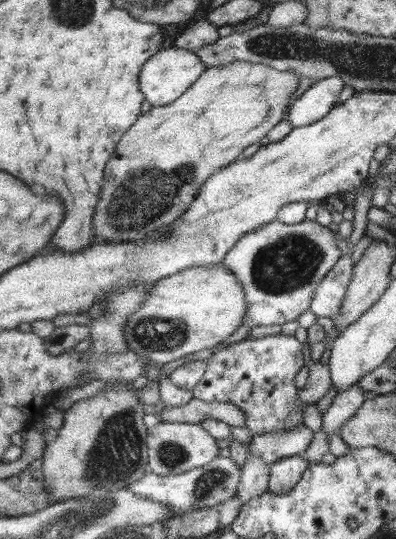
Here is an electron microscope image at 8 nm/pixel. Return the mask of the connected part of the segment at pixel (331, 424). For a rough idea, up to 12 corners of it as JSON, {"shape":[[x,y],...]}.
{"shape":[[357,384],[337,393],[322,415],[330,439],[364,400]]}

